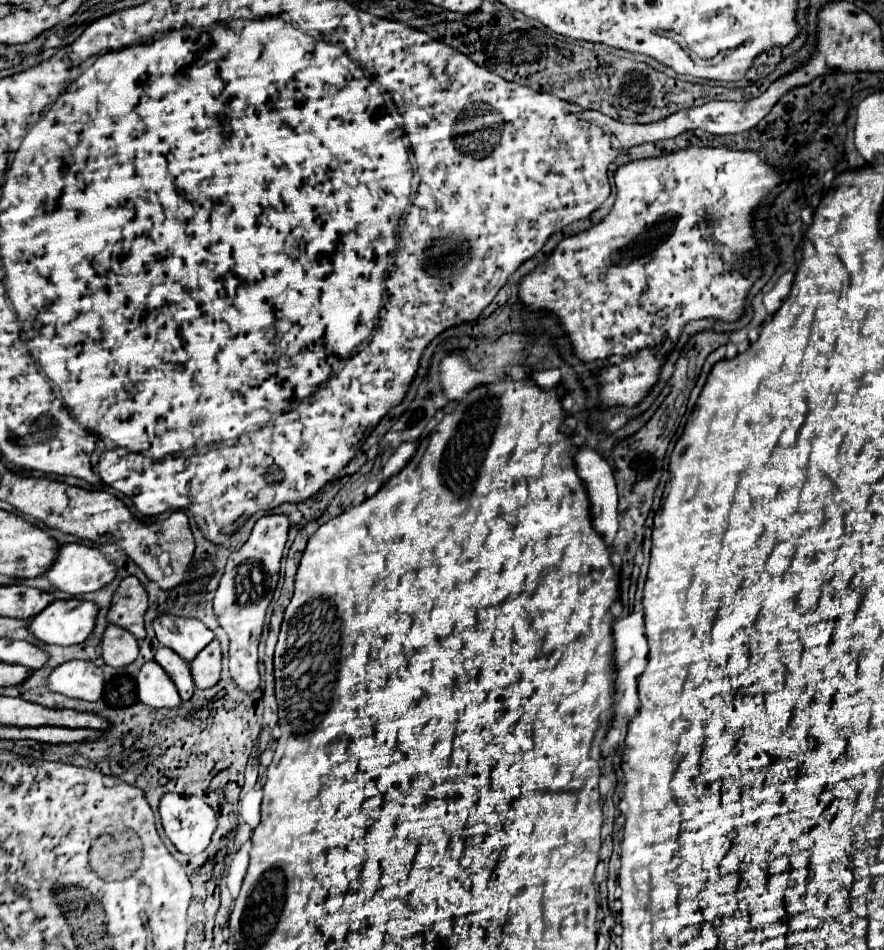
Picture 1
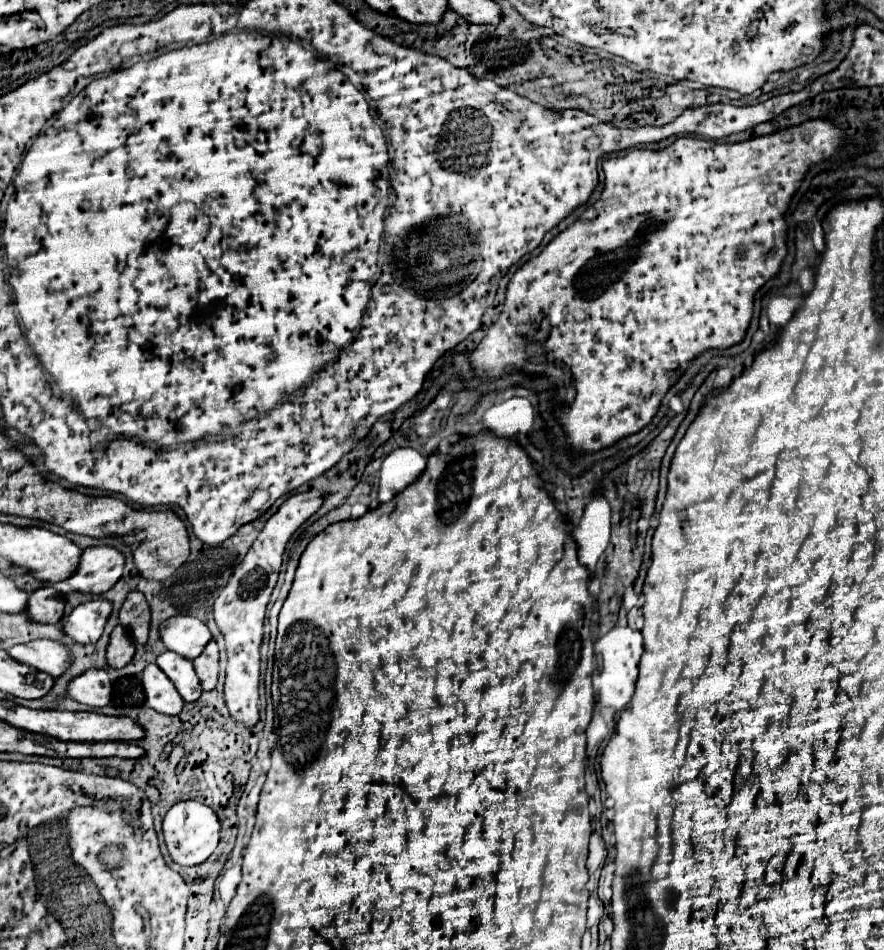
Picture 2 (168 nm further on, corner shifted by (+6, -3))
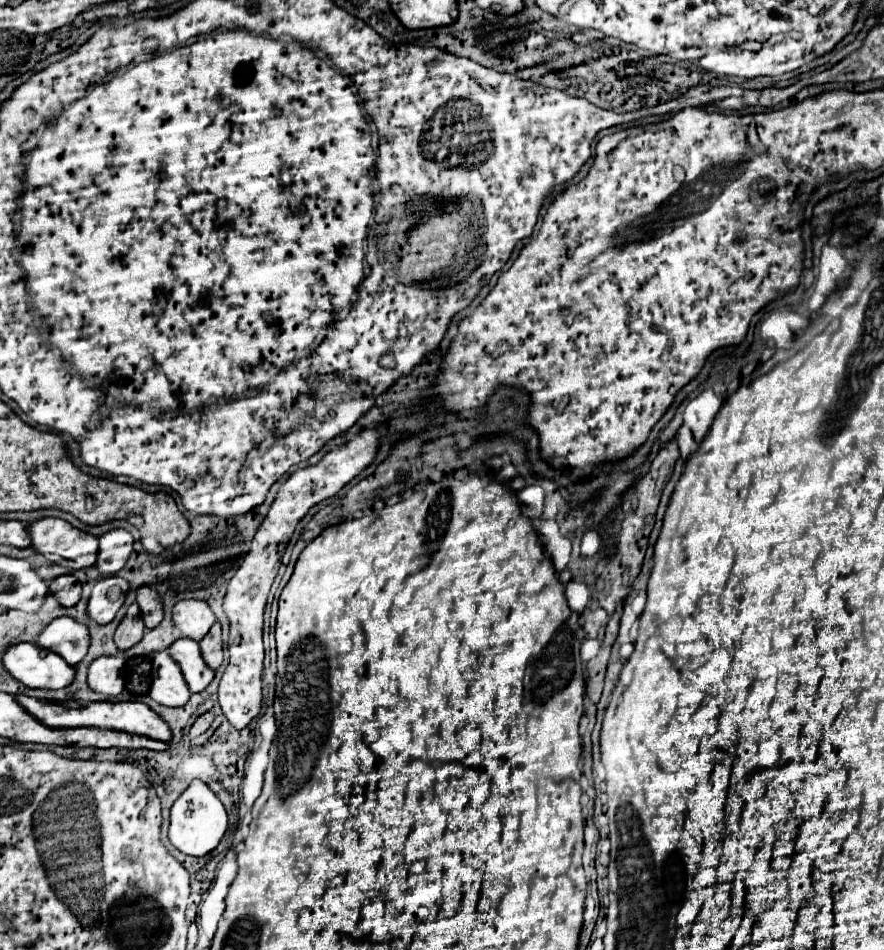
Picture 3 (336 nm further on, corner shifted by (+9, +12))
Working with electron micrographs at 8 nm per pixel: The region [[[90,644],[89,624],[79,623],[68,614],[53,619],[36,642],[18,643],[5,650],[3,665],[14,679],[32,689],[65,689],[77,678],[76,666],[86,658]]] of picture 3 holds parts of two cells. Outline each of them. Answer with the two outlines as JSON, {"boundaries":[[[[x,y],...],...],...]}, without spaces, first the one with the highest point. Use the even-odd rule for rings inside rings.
{"boundaries":[[[[72,614],[57,617],[40,632],[35,643],[51,653],[57,653],[69,665],[76,667],[89,652],[89,624],[75,621]]],[[[35,642],[9,647],[3,654],[3,665],[14,679],[32,689],[65,689],[77,678],[75,666]]]]}

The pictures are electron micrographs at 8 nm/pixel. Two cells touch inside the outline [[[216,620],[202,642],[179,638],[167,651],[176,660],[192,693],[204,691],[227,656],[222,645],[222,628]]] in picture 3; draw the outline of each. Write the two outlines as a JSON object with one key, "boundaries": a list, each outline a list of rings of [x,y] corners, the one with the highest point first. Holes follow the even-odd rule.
{"boundaries":[[[[216,620],[206,637],[199,642],[202,657],[210,669],[219,669],[223,659],[227,656],[222,645],[222,628]]],[[[180,637],[167,651],[178,663],[192,693],[204,691],[210,685],[216,673],[205,663],[199,642]]]]}

